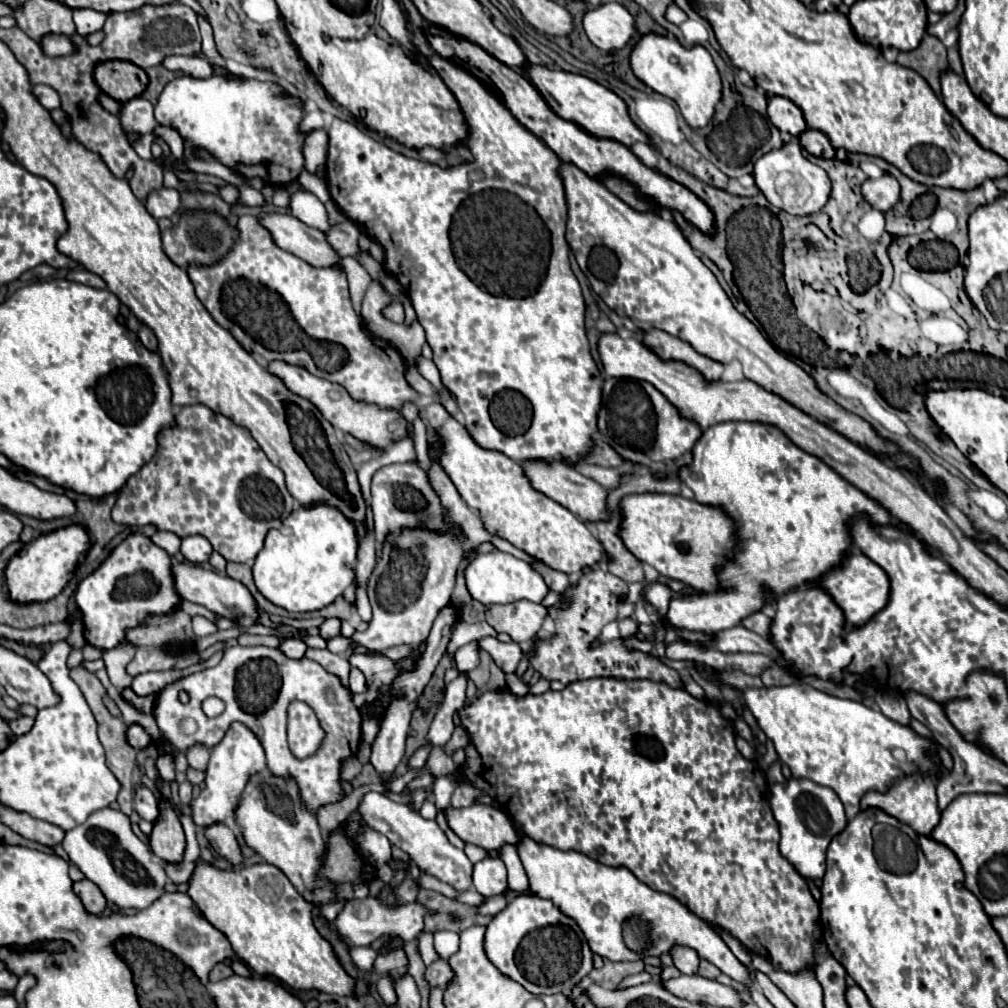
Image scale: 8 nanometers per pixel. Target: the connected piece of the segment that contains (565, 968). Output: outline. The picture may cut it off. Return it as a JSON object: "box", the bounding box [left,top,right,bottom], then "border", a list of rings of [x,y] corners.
{"box":[485,894,593,994],"border":[[[519,894],[515,896],[503,912],[499,912],[485,930],[485,954],[493,962],[493,966],[509,976],[511,980],[519,982],[525,990],[531,994],[569,994],[573,986],[577,986],[591,970],[593,970],[593,952],[589,950],[589,944],[577,926],[577,922],[569,916],[565,916],[551,900]]]}

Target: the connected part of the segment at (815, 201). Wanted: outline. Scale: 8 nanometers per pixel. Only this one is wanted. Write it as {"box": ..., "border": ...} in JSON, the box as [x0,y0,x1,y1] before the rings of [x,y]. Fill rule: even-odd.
{"box":[755,144,831,216],"border":[[[785,144],[781,150],[777,152],[769,152],[769,156],[761,156],[761,160],[757,160],[755,164],[755,182],[757,188],[765,194],[765,198],[789,212],[789,214],[797,214],[797,216],[807,216],[807,214],[815,214],[819,212],[831,194],[831,180],[827,176],[827,172],[819,166],[815,166],[813,162],[809,162],[803,154],[801,154],[801,146],[799,144]]]}

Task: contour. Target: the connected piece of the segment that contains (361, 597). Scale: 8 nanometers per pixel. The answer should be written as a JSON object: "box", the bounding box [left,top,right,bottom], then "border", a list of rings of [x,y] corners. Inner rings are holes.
{"box":[357,588,371,622],"border":[[[361,588],[361,592],[357,592],[357,610],[363,618],[363,622],[369,622],[371,620],[371,604],[367,600],[367,592]]]}

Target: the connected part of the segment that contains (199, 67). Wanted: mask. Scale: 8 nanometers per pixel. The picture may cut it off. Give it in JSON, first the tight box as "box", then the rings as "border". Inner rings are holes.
{"box":[163,56,213,78],"border":[[[169,56],[169,58],[165,58],[163,66],[167,70],[181,70],[183,74],[197,76],[197,78],[205,78],[205,76],[213,74],[213,68],[197,56]]]}

